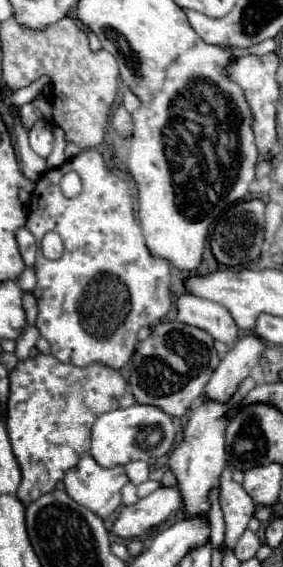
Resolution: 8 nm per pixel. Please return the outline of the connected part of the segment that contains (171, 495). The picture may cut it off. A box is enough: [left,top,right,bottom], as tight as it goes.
[112,486,184,538]

